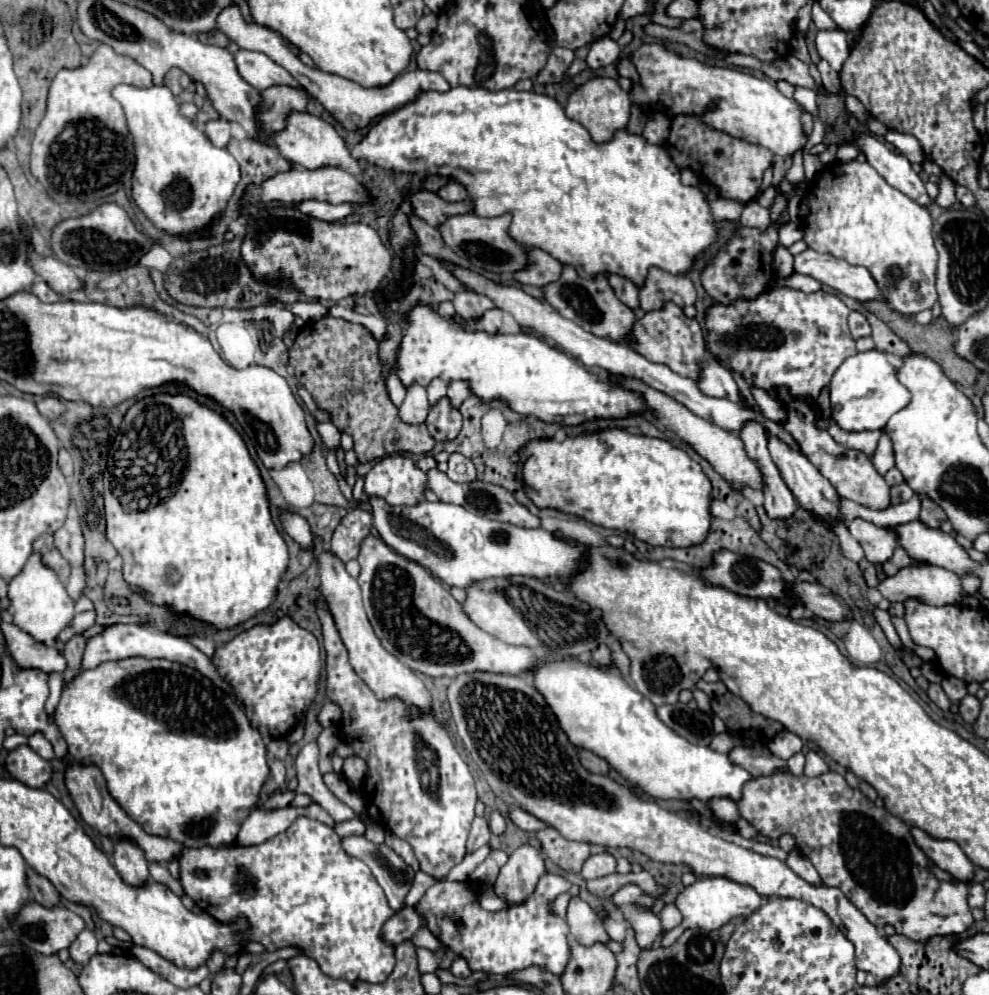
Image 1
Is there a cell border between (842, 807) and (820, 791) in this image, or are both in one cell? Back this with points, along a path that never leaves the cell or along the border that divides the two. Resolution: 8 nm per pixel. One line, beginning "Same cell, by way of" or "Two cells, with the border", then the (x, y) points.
Same cell, by way of (834, 807)

